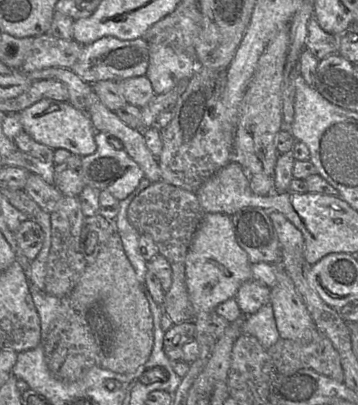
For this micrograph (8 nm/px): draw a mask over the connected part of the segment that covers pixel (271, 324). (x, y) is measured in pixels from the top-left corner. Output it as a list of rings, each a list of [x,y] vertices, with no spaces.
[[[265,304],[256,313],[245,315],[241,332],[254,336],[266,349],[274,345],[281,337],[276,327],[272,306]]]

